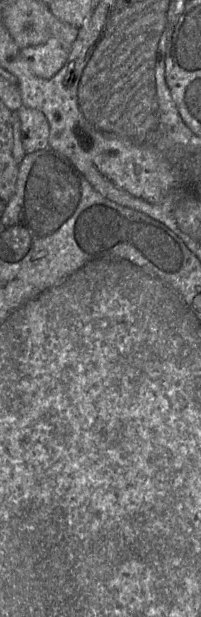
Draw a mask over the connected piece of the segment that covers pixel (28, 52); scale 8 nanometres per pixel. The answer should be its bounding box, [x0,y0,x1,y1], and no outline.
[21,38,70,79]

